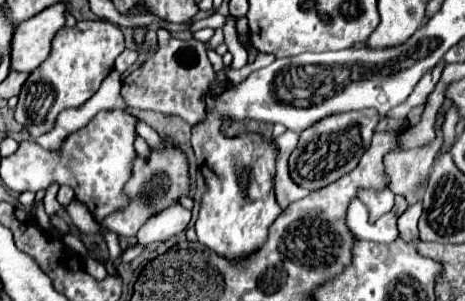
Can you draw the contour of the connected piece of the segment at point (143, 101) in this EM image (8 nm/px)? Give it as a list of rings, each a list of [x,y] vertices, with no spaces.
[[[160,29],[156,53],[122,81],[122,97],[128,107],[174,113],[190,125],[196,125],[206,115],[206,93],[212,79],[214,69],[208,61],[206,47],[202,41],[180,41],[174,39],[168,31]]]

